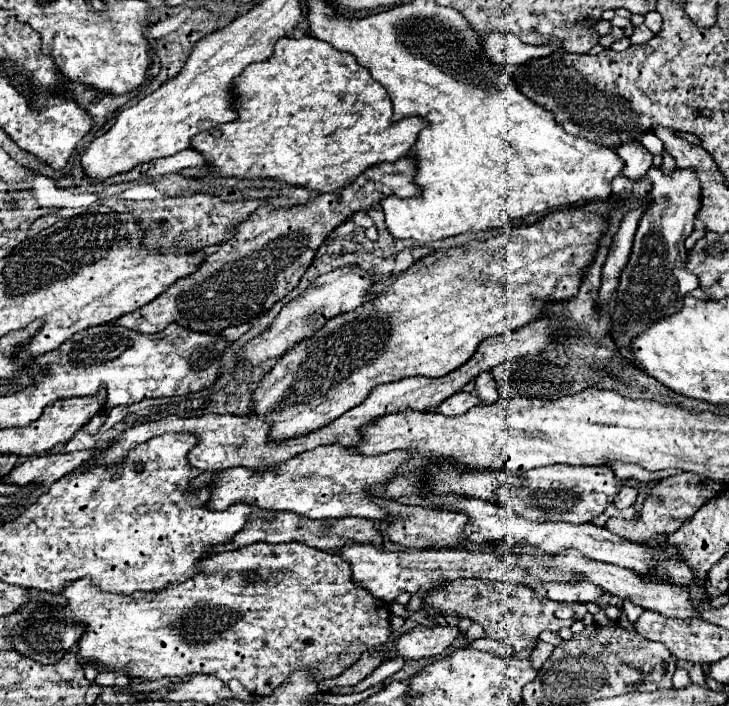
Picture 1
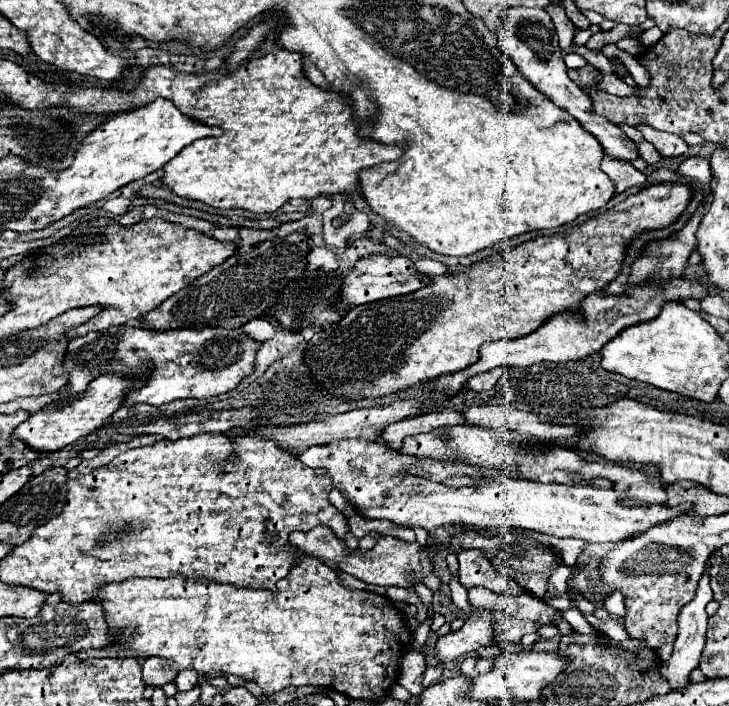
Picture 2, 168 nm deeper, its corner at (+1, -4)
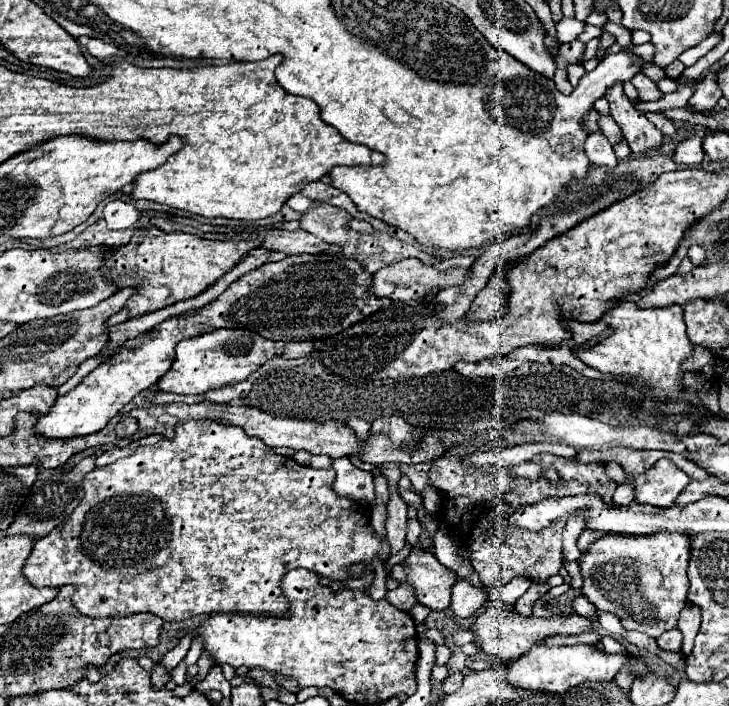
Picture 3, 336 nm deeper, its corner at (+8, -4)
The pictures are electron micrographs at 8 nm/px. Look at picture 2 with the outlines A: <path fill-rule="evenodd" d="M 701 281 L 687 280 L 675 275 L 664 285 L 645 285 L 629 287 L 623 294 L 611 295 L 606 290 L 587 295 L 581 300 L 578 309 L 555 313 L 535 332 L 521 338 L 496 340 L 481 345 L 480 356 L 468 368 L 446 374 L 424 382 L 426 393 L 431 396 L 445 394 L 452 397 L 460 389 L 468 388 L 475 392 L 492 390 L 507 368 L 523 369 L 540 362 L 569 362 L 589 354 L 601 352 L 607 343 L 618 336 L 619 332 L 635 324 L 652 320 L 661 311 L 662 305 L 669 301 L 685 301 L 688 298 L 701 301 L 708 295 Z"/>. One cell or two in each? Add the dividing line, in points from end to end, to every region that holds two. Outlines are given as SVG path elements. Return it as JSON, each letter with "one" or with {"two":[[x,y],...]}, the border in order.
{"A":{"two":[[506,368],[504,366],[497,366],[473,375],[467,381],[467,387]]}}

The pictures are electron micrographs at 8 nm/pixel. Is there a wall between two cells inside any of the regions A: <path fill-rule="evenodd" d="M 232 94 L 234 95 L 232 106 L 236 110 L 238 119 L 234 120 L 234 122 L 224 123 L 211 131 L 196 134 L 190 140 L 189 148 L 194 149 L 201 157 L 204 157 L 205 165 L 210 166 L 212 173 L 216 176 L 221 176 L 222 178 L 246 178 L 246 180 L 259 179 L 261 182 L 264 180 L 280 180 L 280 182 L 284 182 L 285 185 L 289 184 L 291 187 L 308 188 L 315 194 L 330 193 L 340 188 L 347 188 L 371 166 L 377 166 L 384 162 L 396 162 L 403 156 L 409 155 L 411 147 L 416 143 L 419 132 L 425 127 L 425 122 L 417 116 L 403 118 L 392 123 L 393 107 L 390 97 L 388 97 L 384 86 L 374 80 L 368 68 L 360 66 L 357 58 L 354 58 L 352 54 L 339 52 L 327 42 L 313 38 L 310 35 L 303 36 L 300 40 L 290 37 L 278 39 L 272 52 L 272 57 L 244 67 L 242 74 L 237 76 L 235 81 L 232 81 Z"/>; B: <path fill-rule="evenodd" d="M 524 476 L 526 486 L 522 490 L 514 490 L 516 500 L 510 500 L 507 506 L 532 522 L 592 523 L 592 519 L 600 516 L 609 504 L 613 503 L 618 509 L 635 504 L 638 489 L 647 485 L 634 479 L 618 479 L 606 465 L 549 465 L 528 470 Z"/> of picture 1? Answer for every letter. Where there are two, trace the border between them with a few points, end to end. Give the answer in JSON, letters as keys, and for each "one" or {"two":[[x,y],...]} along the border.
{"A":"one","B":{"two":[[637,489],[632,485],[624,484],[613,497],[613,502]]}}

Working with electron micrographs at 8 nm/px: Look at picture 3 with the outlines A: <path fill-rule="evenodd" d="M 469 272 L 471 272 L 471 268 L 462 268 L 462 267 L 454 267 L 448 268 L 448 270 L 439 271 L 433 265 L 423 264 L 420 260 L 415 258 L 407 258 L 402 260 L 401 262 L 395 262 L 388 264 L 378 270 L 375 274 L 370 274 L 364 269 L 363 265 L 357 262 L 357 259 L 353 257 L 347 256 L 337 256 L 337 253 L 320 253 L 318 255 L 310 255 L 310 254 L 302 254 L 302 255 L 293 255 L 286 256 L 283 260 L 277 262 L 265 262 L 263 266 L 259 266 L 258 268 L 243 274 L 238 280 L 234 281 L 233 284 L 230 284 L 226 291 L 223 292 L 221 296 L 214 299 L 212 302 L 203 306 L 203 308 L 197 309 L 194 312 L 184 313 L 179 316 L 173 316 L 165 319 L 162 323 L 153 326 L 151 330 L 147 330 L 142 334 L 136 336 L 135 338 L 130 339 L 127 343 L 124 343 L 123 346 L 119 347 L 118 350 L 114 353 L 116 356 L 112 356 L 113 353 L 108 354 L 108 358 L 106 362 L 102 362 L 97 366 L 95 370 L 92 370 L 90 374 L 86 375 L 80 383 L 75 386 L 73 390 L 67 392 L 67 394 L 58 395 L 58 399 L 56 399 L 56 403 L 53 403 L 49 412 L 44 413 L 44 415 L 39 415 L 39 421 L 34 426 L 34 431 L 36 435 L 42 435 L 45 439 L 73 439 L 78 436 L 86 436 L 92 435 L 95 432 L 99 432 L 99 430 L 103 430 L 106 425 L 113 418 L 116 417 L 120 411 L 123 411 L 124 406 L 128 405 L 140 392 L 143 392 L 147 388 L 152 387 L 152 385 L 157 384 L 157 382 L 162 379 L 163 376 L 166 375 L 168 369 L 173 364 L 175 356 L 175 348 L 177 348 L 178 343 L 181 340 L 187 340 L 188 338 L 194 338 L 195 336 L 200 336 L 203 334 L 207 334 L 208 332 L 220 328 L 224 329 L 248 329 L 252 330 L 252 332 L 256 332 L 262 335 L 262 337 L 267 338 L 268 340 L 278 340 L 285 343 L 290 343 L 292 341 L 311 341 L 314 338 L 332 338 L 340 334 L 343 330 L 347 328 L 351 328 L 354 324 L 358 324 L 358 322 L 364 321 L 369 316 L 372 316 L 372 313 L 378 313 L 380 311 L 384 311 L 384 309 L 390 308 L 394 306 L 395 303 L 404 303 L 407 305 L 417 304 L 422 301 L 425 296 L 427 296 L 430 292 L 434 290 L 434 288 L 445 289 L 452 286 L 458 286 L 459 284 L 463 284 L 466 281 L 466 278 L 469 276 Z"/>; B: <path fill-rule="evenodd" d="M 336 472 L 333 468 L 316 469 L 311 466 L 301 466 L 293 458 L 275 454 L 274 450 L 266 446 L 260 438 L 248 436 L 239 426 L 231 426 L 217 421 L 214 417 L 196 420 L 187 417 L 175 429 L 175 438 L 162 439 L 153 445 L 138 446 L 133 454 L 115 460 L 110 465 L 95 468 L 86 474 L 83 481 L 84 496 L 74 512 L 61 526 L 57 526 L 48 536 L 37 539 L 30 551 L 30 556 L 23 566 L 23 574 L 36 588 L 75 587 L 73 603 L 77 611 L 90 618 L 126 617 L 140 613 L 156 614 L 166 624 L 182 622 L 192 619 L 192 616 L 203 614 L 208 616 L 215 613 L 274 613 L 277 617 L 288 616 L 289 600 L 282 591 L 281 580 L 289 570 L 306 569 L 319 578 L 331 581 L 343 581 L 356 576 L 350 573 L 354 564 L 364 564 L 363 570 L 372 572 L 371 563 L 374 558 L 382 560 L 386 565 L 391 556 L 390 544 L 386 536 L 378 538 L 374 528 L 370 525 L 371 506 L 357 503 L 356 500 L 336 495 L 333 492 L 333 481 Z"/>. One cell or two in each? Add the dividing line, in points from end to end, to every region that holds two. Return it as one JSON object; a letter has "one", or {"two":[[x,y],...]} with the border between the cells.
{"A":{"two":[[373,275],[370,289],[376,295],[388,297],[395,302]]},"B":"one"}

